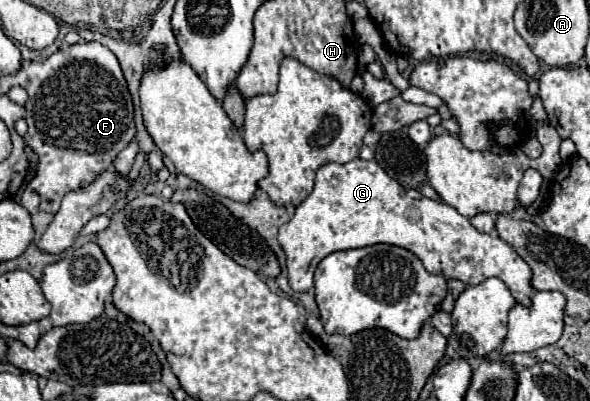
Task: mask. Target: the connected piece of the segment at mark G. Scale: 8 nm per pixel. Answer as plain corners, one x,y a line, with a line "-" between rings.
353,159
349,163
327,163
317,171
315,187
311,195
297,205
295,215
289,223
279,227
279,243
287,255
287,271
289,271
289,285
295,291
311,291
313,289
313,271
325,259
327,255
335,251
345,249
357,249
357,247
369,247
375,243
387,243
403,247
411,253
415,253
423,267
429,273
445,275
447,279
459,279
467,285
477,285
489,277
499,277
513,293
513,297
529,305
531,303
531,267
497,235
479,233
467,217
459,215
451,205
443,201
433,201
421,195
417,189
403,189
393,177
389,177
375,159
363,161

